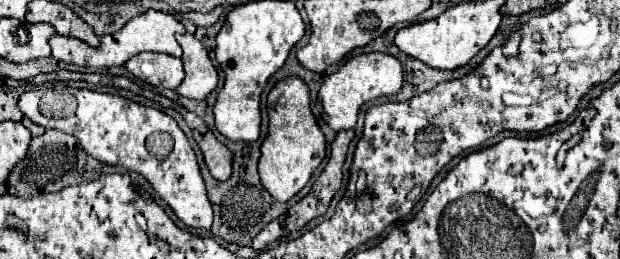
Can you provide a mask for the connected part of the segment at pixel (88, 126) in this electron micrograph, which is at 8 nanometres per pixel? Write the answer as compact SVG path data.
M54 87L22 93L18 109L36 125L54 127L64 133L76 135L84 151L94 159L108 165L122 165L128 161L128 169L142 173L156 193L172 207L172 211L188 227L210 229L212 203L206 195L206 185L184 131L166 113L138 105L120 95L96 93L76 87Z

